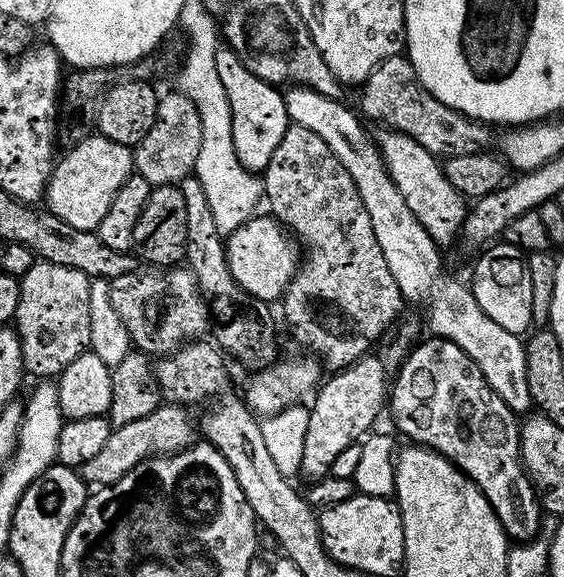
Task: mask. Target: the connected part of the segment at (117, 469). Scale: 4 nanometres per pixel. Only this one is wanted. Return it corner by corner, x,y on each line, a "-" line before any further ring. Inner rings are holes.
163,403
153,415
145,415
145,419
137,419
133,423
125,423
125,427
114,427
111,430
105,448
89,462
79,467
79,474
91,487
102,487
117,483
121,475
133,471
148,457
160,453
170,455
186,449
197,437
197,429
191,426
191,417
186,413
184,406
179,403

